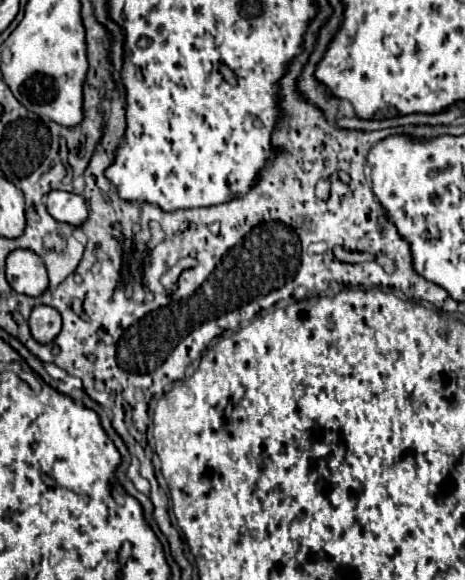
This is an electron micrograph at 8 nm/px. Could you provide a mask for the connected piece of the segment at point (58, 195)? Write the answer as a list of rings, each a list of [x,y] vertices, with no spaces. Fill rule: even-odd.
[[[53,190],[47,194],[47,210],[55,220],[67,222],[73,228],[81,226],[89,214],[87,202],[83,196],[61,192],[61,190]]]

